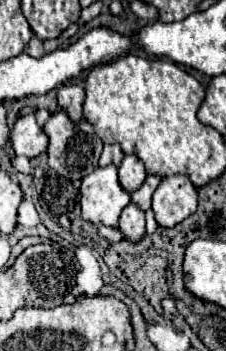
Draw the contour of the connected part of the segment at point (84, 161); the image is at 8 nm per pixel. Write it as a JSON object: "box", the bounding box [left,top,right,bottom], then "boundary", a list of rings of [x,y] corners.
{"box":[44,110,102,180],"boundary":[[[64,110],[54,112],[50,120],[44,124],[44,132],[48,134],[48,166],[56,170],[60,176],[70,180],[82,180],[94,168],[98,168],[98,158],[102,152],[102,140],[96,136],[94,126],[88,120],[72,122]]]}

